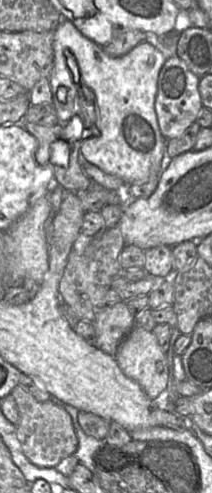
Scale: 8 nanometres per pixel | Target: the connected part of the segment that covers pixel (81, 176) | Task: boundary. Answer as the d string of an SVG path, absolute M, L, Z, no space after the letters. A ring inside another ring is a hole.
M60 140L66 143L68 149L68 164L67 166L55 164L52 165L54 171L54 177L59 184L65 189L75 193L78 197L82 191L86 191L90 188L90 180L86 177L83 167L78 161L78 152L81 142L77 140ZM69 146L72 147L70 153Z

